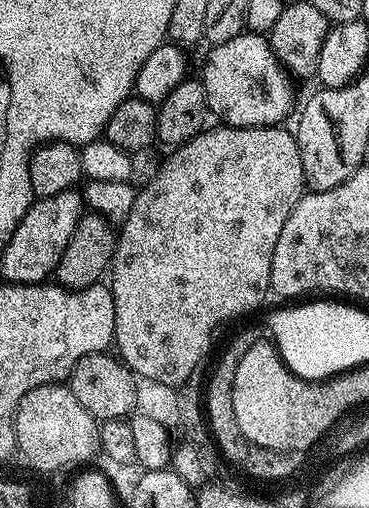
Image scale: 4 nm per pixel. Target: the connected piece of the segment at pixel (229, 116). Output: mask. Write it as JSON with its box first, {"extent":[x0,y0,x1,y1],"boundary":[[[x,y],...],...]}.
{"extent":[199,32,293,128],"boundary":[[[242,32],[231,42],[214,44],[208,49],[205,69],[199,73],[205,87],[209,112],[217,115],[222,125],[230,128],[268,128],[282,123],[281,120],[293,108],[293,88],[273,47],[264,35]]]}

